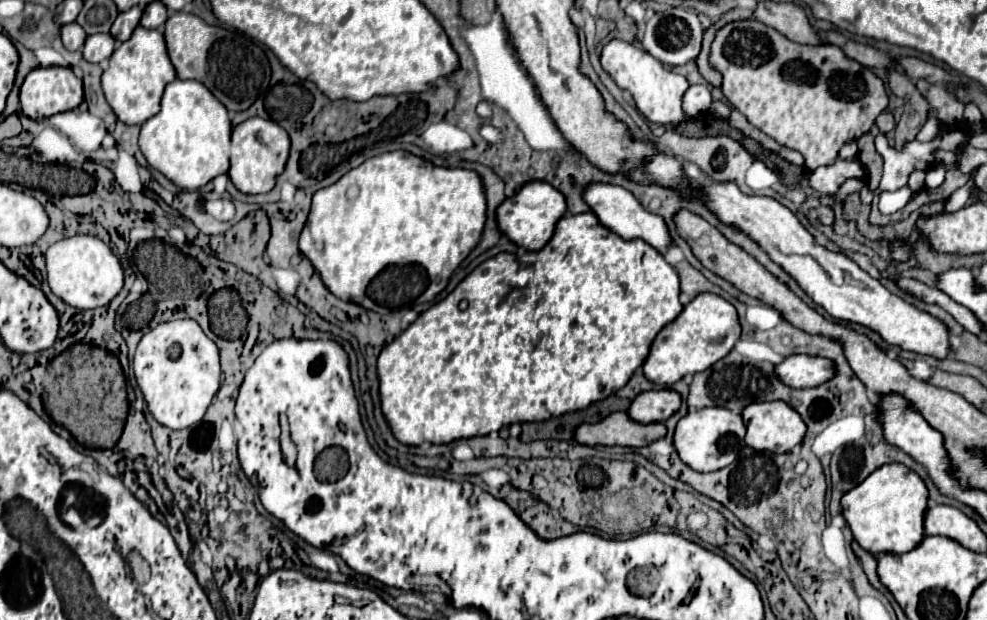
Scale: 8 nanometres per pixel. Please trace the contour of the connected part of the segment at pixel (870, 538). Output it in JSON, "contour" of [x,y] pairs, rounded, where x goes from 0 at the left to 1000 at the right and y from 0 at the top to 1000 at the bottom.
{"contour":[[[893,750],[852,802],[852,827],[864,856],[866,873],[882,892],[919,892],[929,882],[935,860],[935,831],[939,821],[939,785],[933,769],[917,750]]]}

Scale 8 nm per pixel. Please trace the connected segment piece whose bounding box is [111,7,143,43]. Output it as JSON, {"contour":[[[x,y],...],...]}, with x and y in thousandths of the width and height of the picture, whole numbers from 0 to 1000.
{"contour":[[[133,11],[131,18],[121,21],[121,27],[119,27],[119,31],[114,34],[114,40],[112,40],[112,56],[114,56],[121,69],[129,66],[129,63],[133,60],[135,47],[141,40],[143,21],[145,21],[145,18],[143,18],[141,11]]]}

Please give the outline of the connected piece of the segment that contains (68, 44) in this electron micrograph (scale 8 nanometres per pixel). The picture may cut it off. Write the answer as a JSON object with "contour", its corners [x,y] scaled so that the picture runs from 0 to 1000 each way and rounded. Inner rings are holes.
{"contour":[[[68,37],[68,40],[62,44],[64,73],[66,73],[66,79],[70,79],[70,82],[82,79],[84,69],[86,69],[86,60],[88,60],[88,53],[84,53],[82,40],[78,40],[78,37]]]}

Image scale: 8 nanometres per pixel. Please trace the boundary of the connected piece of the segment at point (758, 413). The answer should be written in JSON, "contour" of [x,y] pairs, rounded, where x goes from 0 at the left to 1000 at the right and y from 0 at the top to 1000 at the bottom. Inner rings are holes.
{"contour":[[[775,647],[775,650],[761,650],[753,660],[753,682],[757,689],[755,715],[767,727],[783,727],[783,731],[797,731],[807,715],[812,715],[816,702],[816,682],[805,660],[801,660],[795,647]]]}

